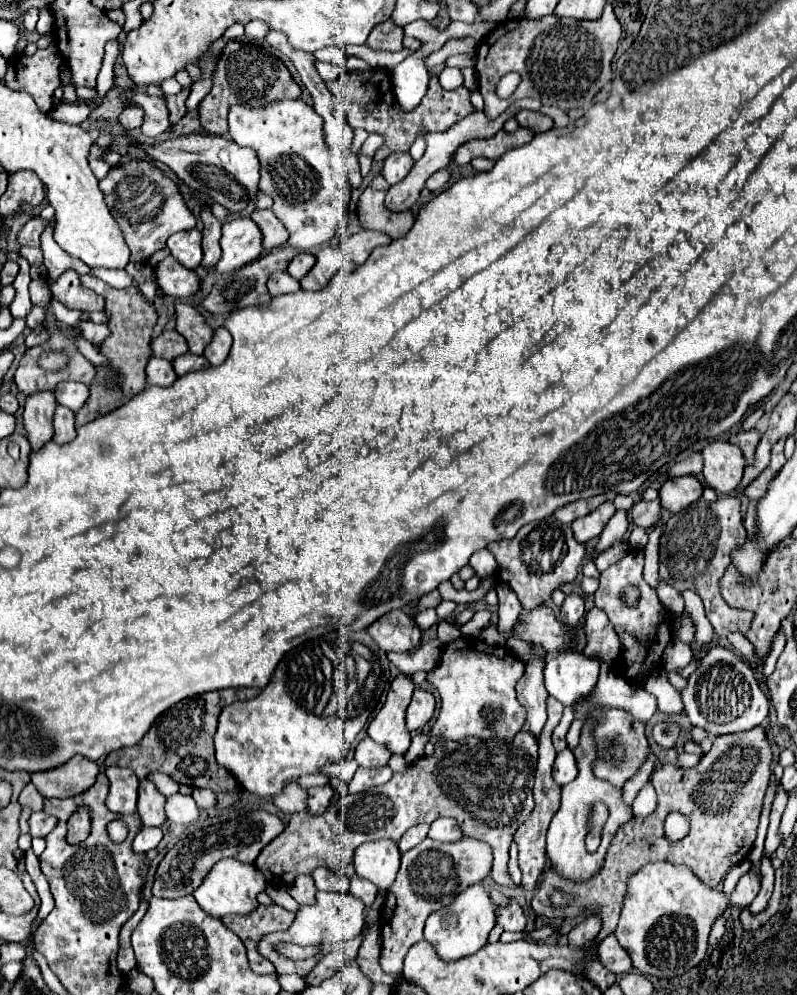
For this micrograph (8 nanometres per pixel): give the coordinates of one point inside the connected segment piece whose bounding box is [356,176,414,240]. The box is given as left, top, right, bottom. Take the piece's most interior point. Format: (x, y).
(372, 213)

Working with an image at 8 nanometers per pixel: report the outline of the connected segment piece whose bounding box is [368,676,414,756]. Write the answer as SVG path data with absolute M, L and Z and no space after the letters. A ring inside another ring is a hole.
M396 676L392 680L388 698L382 710L368 726L368 736L386 746L392 754L404 756L410 748L410 732L406 728L406 708L414 692L414 682L408 676Z

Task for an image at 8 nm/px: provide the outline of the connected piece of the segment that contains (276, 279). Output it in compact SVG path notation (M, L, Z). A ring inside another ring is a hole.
M278 272L278 274L272 274L272 278L268 280L268 290L270 290L270 296L292 294L300 290L300 282L296 282L288 272Z

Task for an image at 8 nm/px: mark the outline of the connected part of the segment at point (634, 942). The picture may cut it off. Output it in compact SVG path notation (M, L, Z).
M648 864L628 880L626 902L612 934L630 954L632 966L638 972L656 978L676 978L698 966L706 956L708 934L716 916L730 904L744 910L756 898L758 890L760 880L754 872L746 872L738 880L732 896L724 896L724 892L704 886L686 866Z

